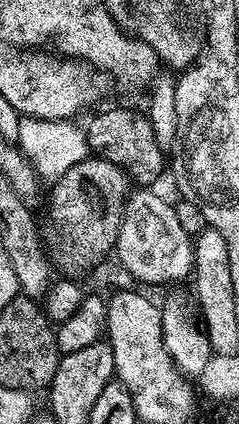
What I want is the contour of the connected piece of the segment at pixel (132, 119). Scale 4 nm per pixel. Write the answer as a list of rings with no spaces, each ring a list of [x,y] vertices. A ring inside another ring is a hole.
[[[108,108],[105,112],[97,111],[92,121],[86,125],[88,146],[93,157],[100,157],[106,162],[112,162],[116,166],[125,170],[129,177],[137,185],[152,186],[152,183],[166,171],[166,153],[158,146],[158,141],[154,138],[154,129],[147,115],[143,111],[135,112],[132,108]]]

